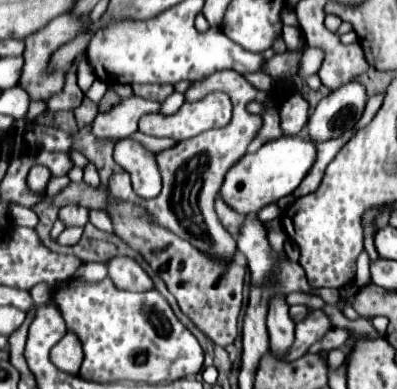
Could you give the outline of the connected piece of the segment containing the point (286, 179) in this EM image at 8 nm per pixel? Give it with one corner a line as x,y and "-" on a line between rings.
283,135
275,141
261,145
261,149
257,149
255,153
247,153
245,157
241,157
225,175
219,195
225,199
229,207
233,207
241,215
257,213
261,207
275,203
285,195
291,195
315,165
315,157
317,157
315,141
311,141
305,135
295,137

